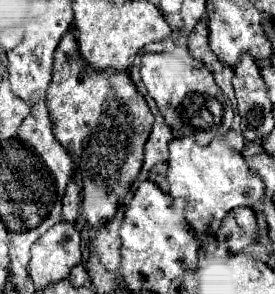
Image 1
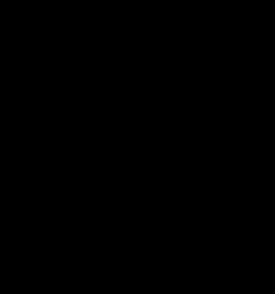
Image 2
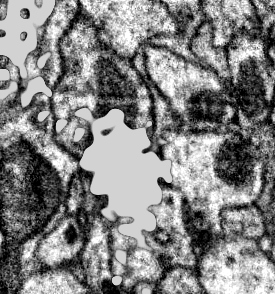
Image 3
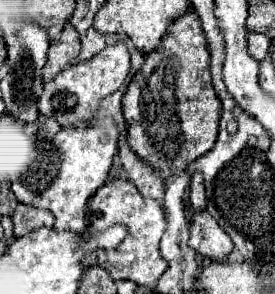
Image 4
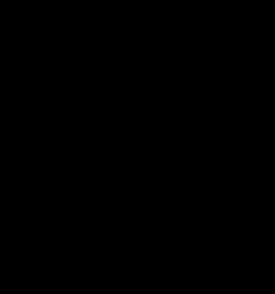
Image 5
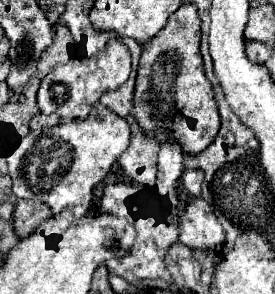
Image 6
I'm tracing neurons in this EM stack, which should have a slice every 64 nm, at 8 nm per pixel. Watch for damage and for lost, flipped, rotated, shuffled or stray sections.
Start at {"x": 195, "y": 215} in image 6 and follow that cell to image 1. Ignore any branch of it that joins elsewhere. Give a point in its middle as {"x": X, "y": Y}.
{"x": 57, "y": 250}

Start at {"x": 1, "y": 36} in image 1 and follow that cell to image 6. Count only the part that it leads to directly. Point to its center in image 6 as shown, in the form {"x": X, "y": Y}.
{"x": 257, "y": 51}

